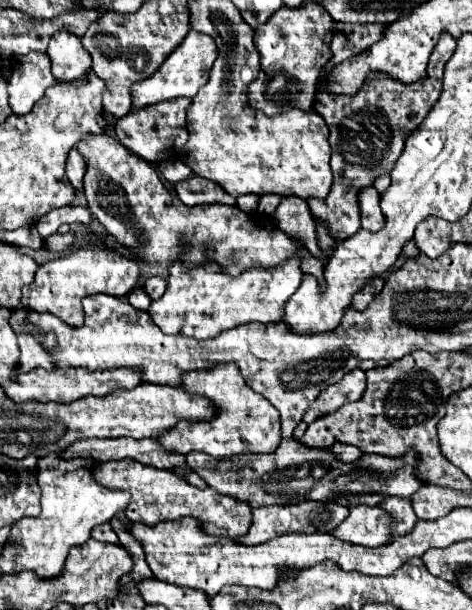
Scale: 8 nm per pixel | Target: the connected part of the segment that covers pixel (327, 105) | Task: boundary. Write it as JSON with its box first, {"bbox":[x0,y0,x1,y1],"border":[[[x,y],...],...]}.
{"bbox":[308,33,456,241],"border":[[[442,33],[438,39],[426,69],[426,79],[418,83],[398,83],[398,79],[386,79],[386,75],[368,75],[366,87],[358,95],[326,95],[326,91],[316,93],[314,109],[324,117],[330,127],[330,147],[332,147],[332,171],[334,183],[330,195],[322,199],[308,199],[314,219],[328,223],[332,235],[342,241],[360,229],[360,207],[358,191],[362,187],[372,187],[374,179],[388,173],[402,153],[408,135],[426,119],[428,111],[440,97],[444,63],[454,53],[456,41]]]}

